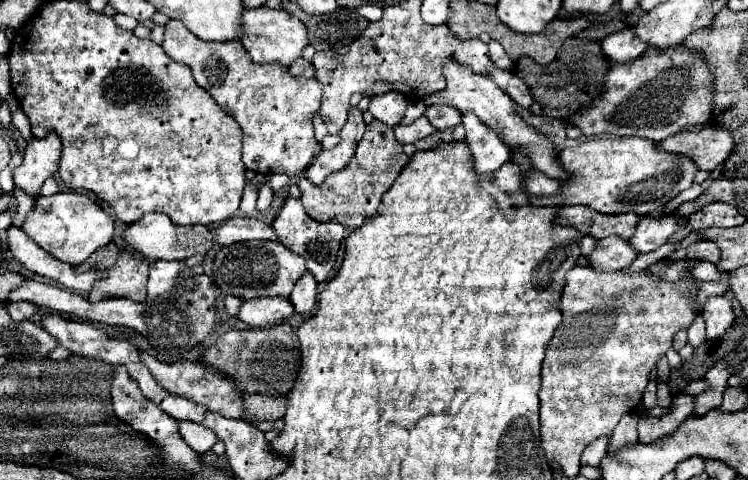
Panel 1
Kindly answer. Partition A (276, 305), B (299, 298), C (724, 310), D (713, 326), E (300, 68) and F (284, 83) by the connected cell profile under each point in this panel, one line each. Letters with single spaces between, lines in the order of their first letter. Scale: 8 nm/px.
A
B
C D
E
F

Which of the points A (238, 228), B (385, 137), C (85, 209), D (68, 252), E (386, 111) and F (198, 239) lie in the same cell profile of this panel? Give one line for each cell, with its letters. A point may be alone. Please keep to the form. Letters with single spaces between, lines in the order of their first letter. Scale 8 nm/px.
A
B
C D
E
F

